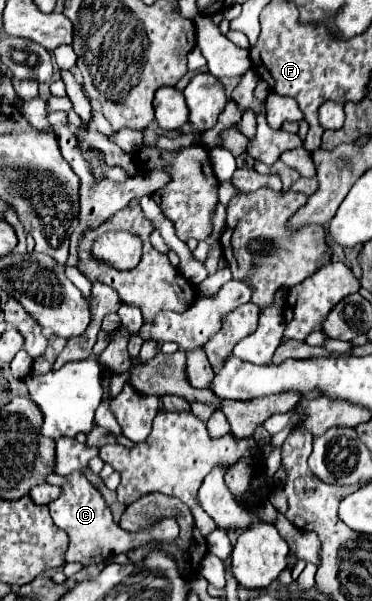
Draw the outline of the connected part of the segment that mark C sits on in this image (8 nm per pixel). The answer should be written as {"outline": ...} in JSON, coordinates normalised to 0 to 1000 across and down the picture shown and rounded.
{"outline":[[[202,784],[185,787],[180,804],[164,807],[164,824],[132,837],[132,854],[142,870],[169,880],[185,894],[185,910],[175,920],[175,933],[180,937],[218,937],[218,940],[245,940],[245,937],[282,937],[293,927],[315,923],[315,920],[341,920],[347,913],[384,907],[395,900],[470,900],[481,890],[481,874],[470,864],[460,860],[438,860],[427,864],[417,874],[384,877],[374,884],[331,884],[315,870],[304,870],[304,857],[282,837],[282,830],[272,827],[272,820],[228,797],[223,787]]]}

